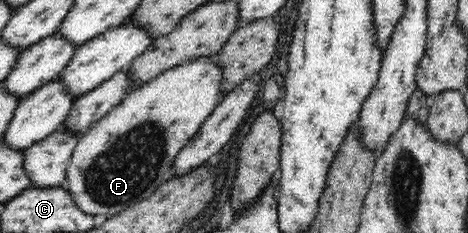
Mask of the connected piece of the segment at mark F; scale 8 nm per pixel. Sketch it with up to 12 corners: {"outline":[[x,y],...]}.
{"outline":[[216,55],[135,86],[61,184],[108,217],[176,175],[227,94]]}

